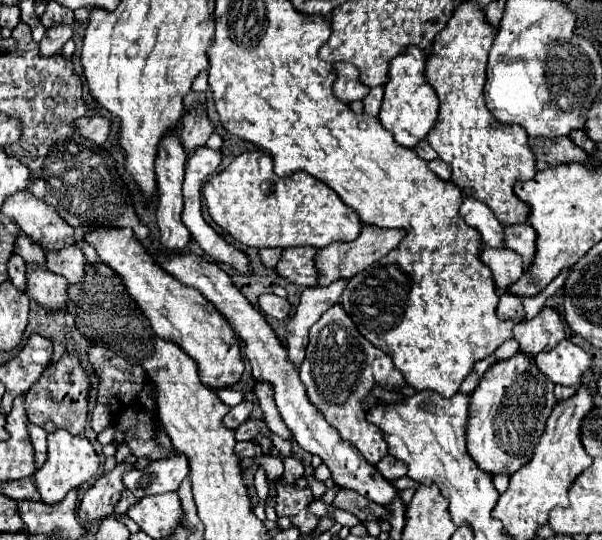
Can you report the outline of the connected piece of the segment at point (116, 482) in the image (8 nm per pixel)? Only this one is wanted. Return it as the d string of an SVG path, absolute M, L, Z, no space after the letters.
M116 464L116 468L104 476L100 476L92 488L88 488L80 500L78 514L82 520L98 522L110 514L114 514L116 502L124 490L122 476L132 470L132 464Z

